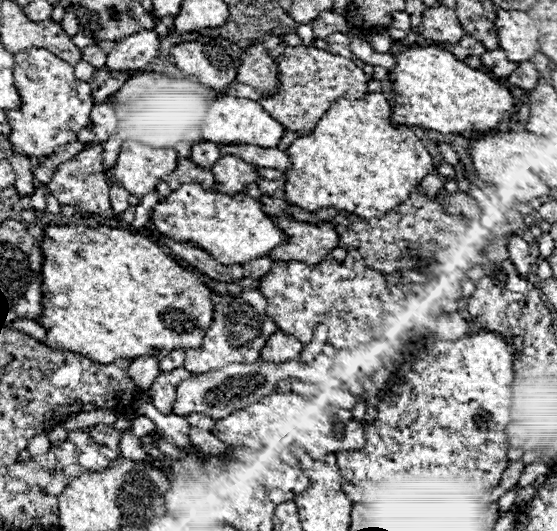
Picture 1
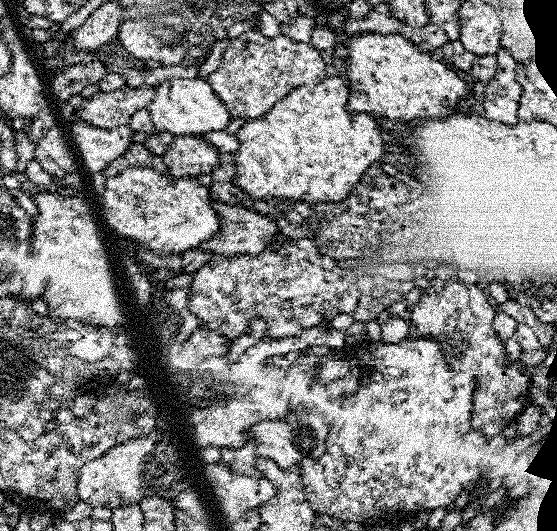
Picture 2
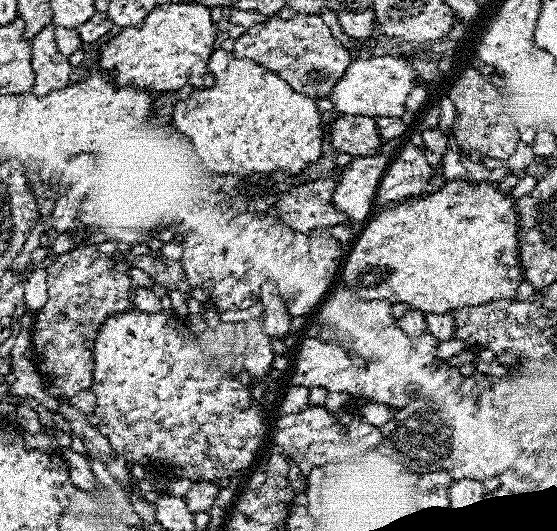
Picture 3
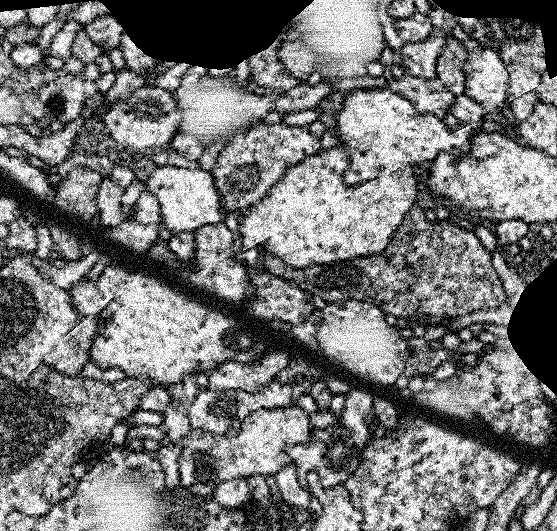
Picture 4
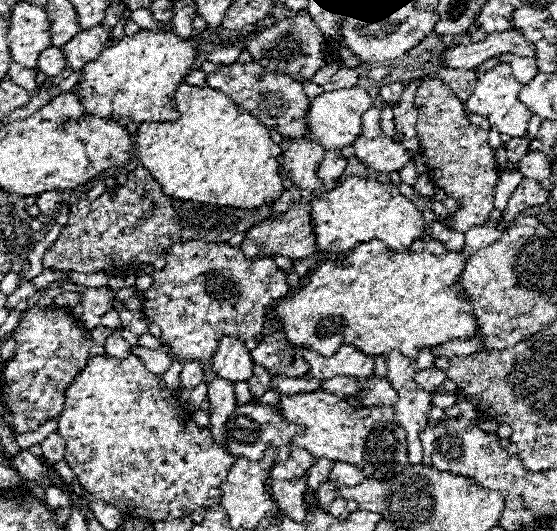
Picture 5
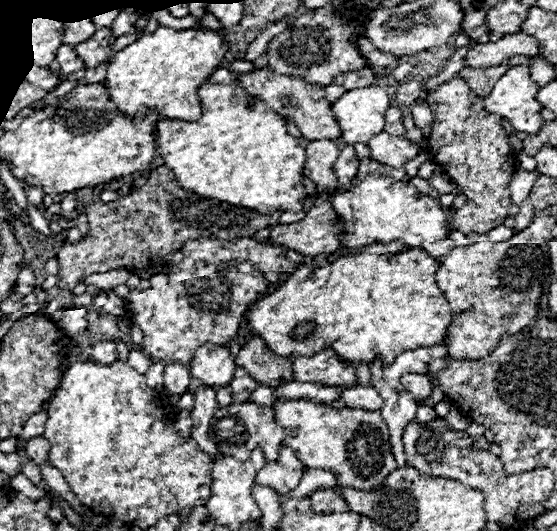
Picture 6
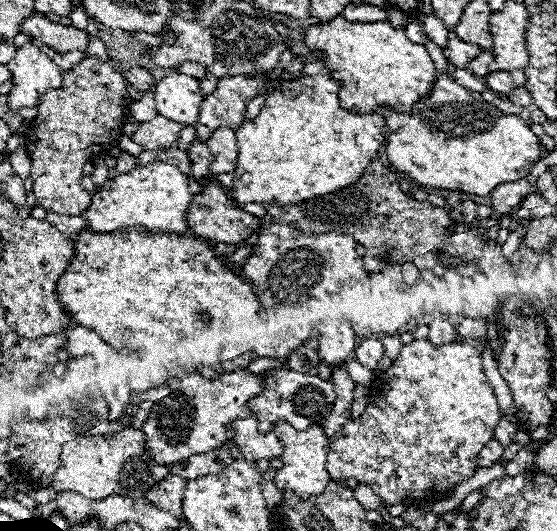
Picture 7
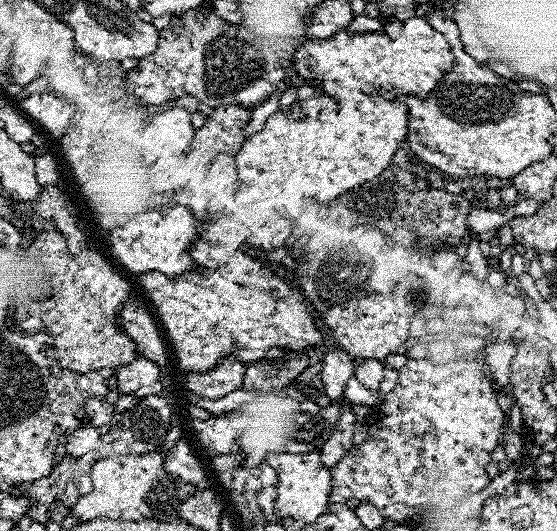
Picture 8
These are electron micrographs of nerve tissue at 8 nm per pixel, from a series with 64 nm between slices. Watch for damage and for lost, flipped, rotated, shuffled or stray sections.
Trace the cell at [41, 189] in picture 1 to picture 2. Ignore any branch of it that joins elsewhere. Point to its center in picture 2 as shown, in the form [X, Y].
[25, 149]

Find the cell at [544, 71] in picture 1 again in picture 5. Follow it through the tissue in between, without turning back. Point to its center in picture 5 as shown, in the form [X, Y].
[6, 97]

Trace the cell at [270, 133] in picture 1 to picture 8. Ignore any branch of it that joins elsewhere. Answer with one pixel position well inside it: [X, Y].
[171, 130]

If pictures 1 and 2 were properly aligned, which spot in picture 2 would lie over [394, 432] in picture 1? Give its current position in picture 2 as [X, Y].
[370, 438]

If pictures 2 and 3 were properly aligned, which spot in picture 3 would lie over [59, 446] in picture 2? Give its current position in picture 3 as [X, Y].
[545, 426]

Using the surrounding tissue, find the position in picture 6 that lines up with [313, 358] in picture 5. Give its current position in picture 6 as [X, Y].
[296, 360]

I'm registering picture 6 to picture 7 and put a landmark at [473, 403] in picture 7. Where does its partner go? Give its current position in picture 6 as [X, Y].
[71, 423]

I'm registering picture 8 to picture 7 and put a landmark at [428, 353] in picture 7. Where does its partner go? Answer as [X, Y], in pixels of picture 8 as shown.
[431, 369]

